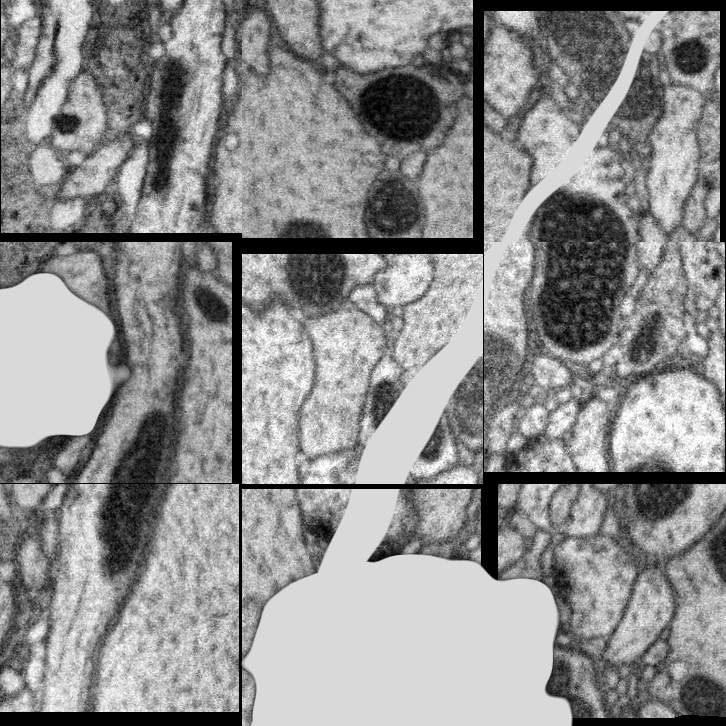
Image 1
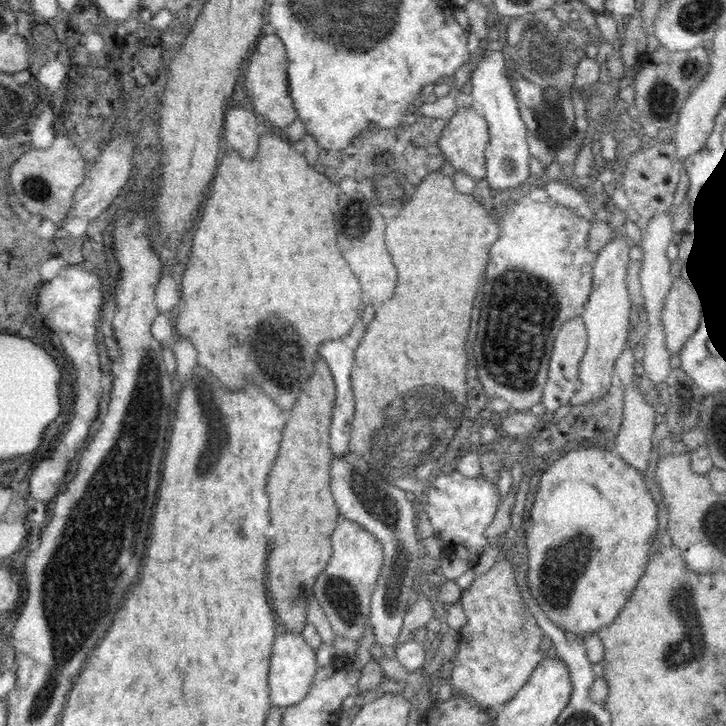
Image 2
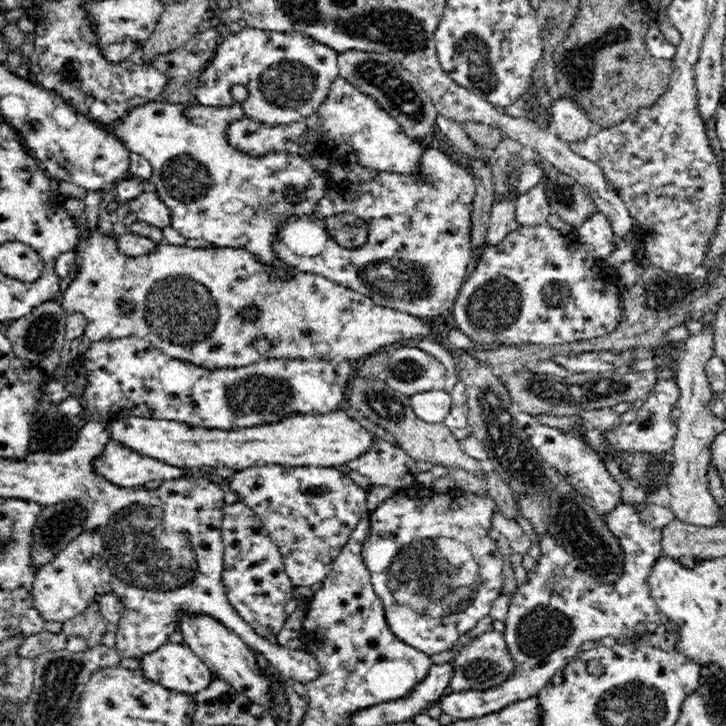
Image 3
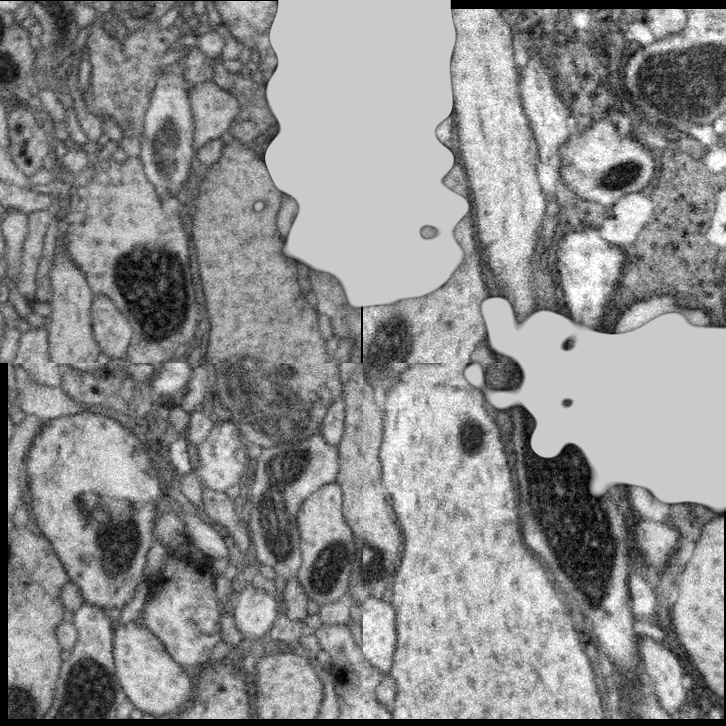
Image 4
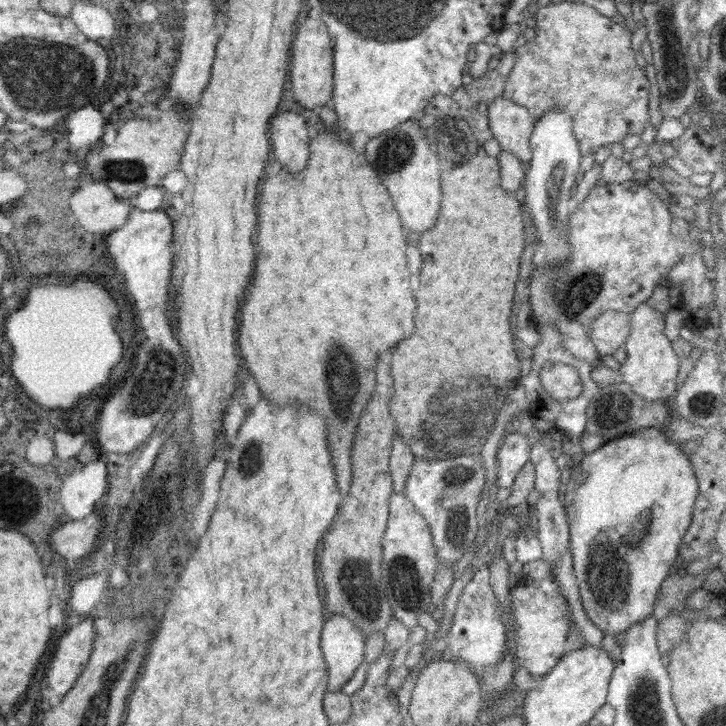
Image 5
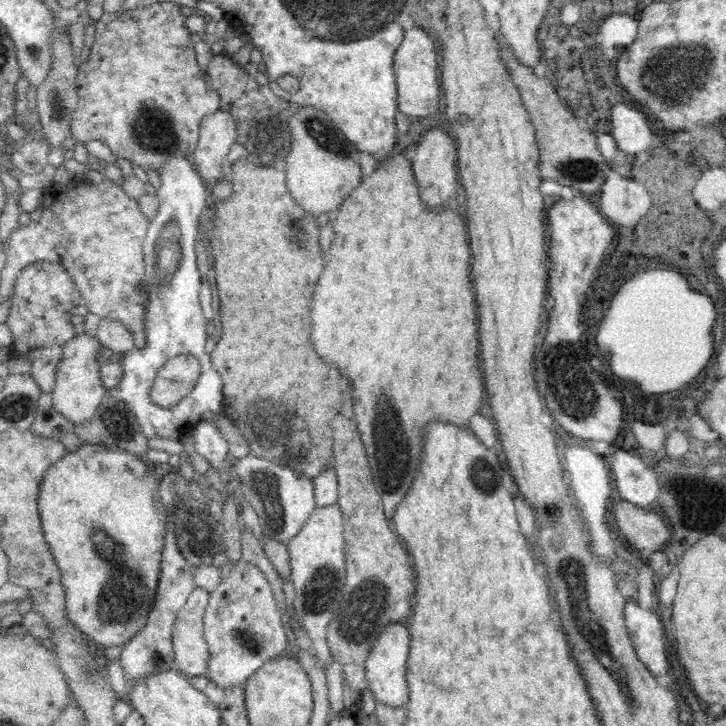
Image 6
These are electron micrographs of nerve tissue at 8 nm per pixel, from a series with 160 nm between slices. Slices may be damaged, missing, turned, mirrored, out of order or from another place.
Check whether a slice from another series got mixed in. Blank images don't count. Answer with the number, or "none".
3

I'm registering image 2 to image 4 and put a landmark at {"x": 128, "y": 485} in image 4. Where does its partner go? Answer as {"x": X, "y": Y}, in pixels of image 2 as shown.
{"x": 547, "y": 535}

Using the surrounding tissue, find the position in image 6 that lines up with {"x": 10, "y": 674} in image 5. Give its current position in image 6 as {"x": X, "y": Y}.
{"x": 715, "y": 674}

